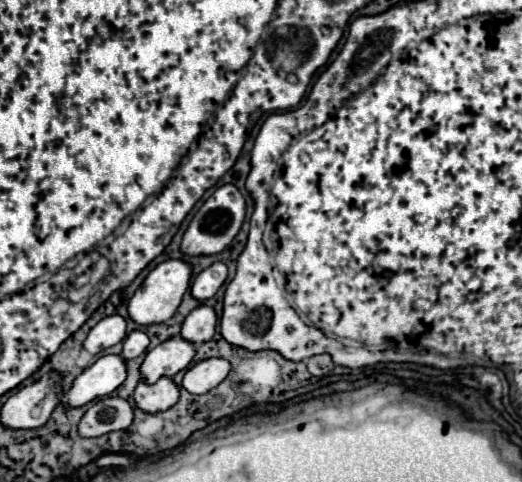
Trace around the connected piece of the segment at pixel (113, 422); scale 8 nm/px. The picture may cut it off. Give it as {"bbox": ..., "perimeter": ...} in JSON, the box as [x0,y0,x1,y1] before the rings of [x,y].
{"bbox":[78,397,134,437],"perimeter":[[[120,397],[98,399],[78,423],[80,437],[100,437],[112,431],[124,431],[130,427],[134,411],[128,401]]]}

